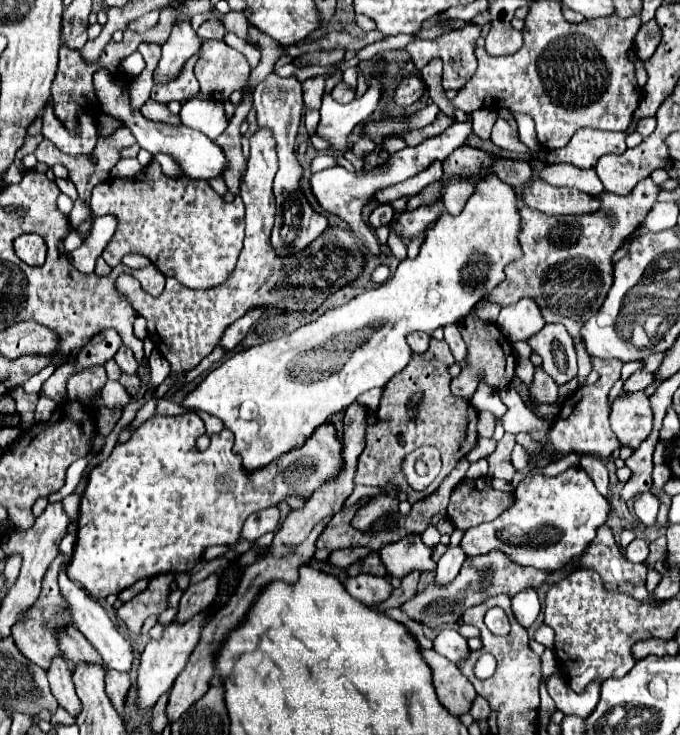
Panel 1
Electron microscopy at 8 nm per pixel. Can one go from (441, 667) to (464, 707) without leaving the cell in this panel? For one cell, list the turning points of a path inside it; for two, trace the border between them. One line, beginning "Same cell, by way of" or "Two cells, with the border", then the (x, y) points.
Same cell, by way of (457, 686)

